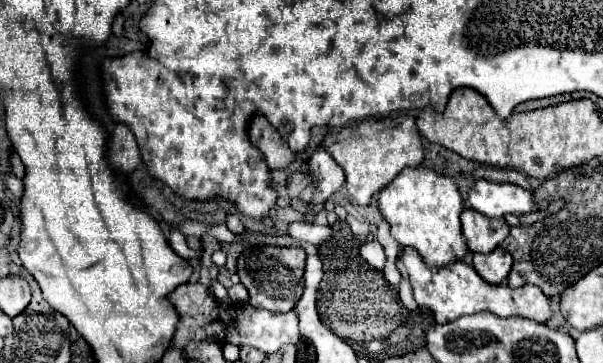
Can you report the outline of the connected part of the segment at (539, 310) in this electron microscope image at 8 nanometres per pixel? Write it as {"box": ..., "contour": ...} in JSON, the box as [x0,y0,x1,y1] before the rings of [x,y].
{"box":[395,248,551,324],"contour":[[[403,248],[399,258],[395,260],[395,266],[397,266],[399,274],[405,280],[409,280],[419,308],[431,310],[437,324],[453,322],[465,314],[475,314],[475,312],[483,312],[483,310],[489,310],[497,316],[525,316],[535,322],[545,322],[551,316],[549,300],[535,284],[525,284],[519,288],[509,288],[507,284],[491,286],[473,270],[473,266],[465,264],[463,260],[457,260],[449,266],[425,266],[425,262],[423,262],[421,254],[417,254],[417,250]]]}

